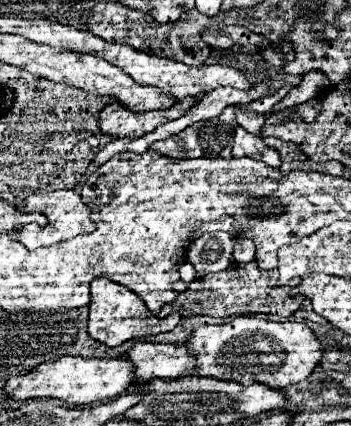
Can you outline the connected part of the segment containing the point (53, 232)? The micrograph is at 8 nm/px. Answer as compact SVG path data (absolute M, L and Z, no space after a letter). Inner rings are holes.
M71 189L31 195L25 201L25 209L41 211L49 219L47 227L39 227L41 231L33 231L41 247L53 245L57 241L67 241L81 233L91 233L95 229L95 223L89 215L91 211L81 201L81 195Z

